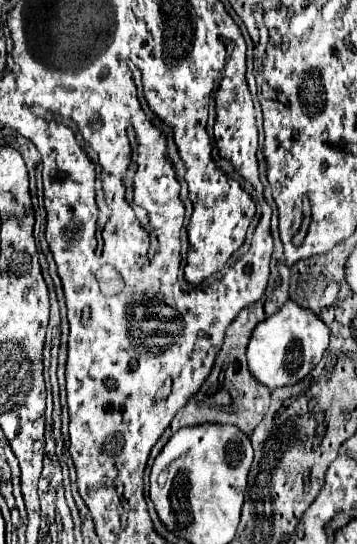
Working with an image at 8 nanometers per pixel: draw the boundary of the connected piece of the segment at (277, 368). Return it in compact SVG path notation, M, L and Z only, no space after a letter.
M287 301L275 315L257 323L247 345L247 361L251 375L267 385L269 391L277 387L295 385L321 361L329 345L329 327L315 317L309 309L299 307L295 301Z

